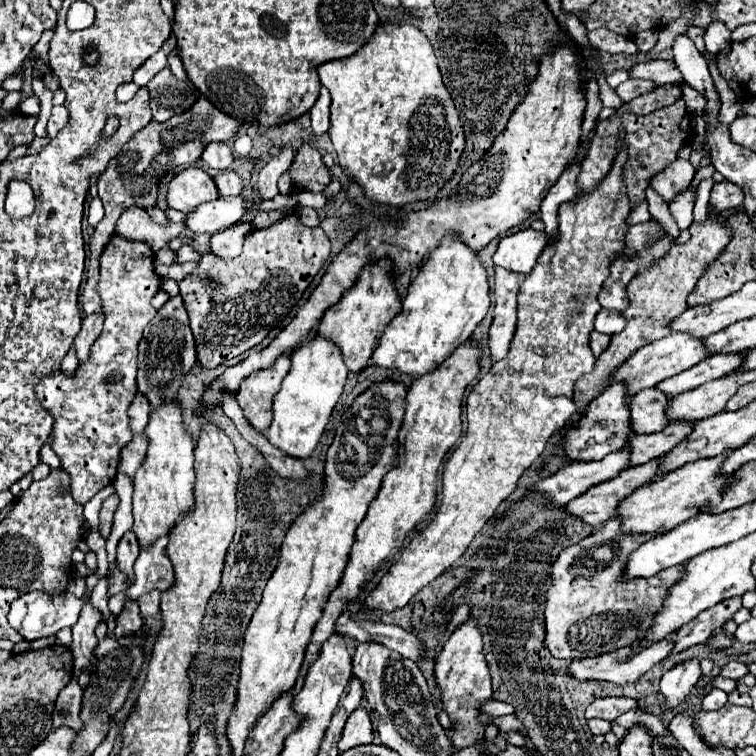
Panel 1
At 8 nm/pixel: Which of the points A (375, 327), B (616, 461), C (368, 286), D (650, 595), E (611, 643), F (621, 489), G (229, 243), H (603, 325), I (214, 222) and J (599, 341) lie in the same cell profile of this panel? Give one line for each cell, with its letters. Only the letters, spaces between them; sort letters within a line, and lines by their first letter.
A C
B
D E
F
G
H
I
J

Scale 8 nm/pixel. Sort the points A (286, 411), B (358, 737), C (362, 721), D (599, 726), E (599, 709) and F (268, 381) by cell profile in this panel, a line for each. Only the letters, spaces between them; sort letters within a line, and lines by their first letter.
A
B C
D
E
F

